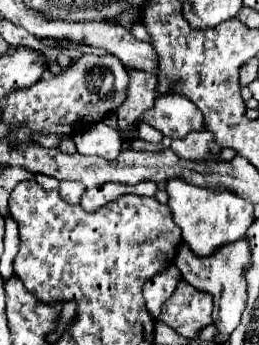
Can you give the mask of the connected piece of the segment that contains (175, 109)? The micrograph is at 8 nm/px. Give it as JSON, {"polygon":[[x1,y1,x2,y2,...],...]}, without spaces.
{"polygon":[[156,97,154,107,144,111,138,123,148,123,164,135,178,139,202,129,202,113,186,97]]}

